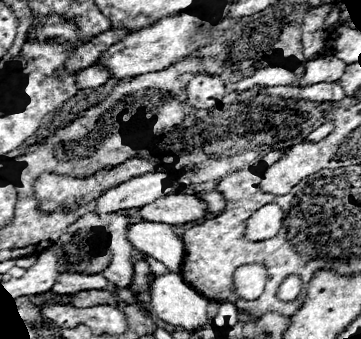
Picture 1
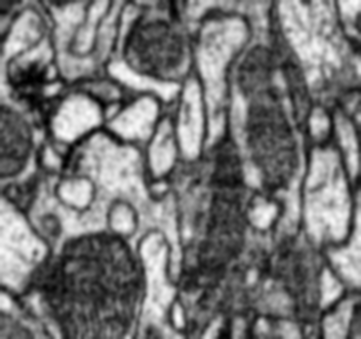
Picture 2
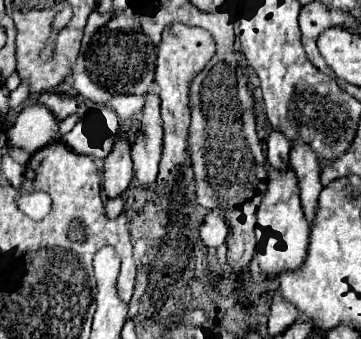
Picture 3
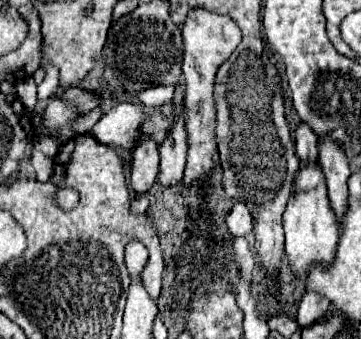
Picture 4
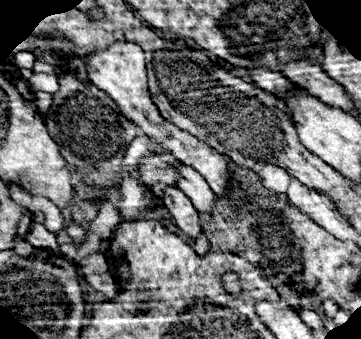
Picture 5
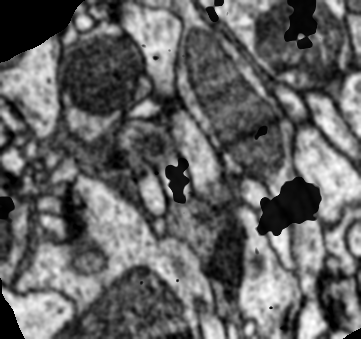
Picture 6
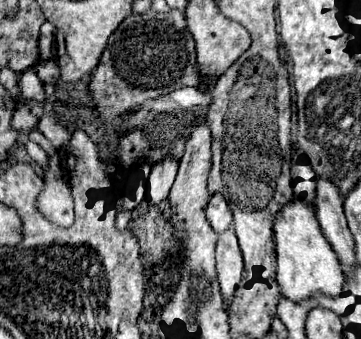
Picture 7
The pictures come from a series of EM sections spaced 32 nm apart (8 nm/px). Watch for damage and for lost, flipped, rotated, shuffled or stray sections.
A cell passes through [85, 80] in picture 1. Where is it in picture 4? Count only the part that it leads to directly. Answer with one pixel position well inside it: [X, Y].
[306, 141]

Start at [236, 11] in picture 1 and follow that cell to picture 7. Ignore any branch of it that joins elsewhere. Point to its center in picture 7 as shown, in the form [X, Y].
[325, 329]

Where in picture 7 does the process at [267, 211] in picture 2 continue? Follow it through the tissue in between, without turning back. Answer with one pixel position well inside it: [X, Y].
[218, 212]

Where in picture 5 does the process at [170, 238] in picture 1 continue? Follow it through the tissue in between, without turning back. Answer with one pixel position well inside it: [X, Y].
[137, 196]

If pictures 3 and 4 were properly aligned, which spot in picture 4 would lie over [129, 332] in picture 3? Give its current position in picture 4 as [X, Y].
[160, 322]

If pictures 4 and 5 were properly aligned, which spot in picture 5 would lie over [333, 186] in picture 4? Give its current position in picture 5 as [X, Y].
[315, 85]

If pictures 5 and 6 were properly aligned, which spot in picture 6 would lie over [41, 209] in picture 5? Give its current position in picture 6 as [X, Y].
[22, 134]

